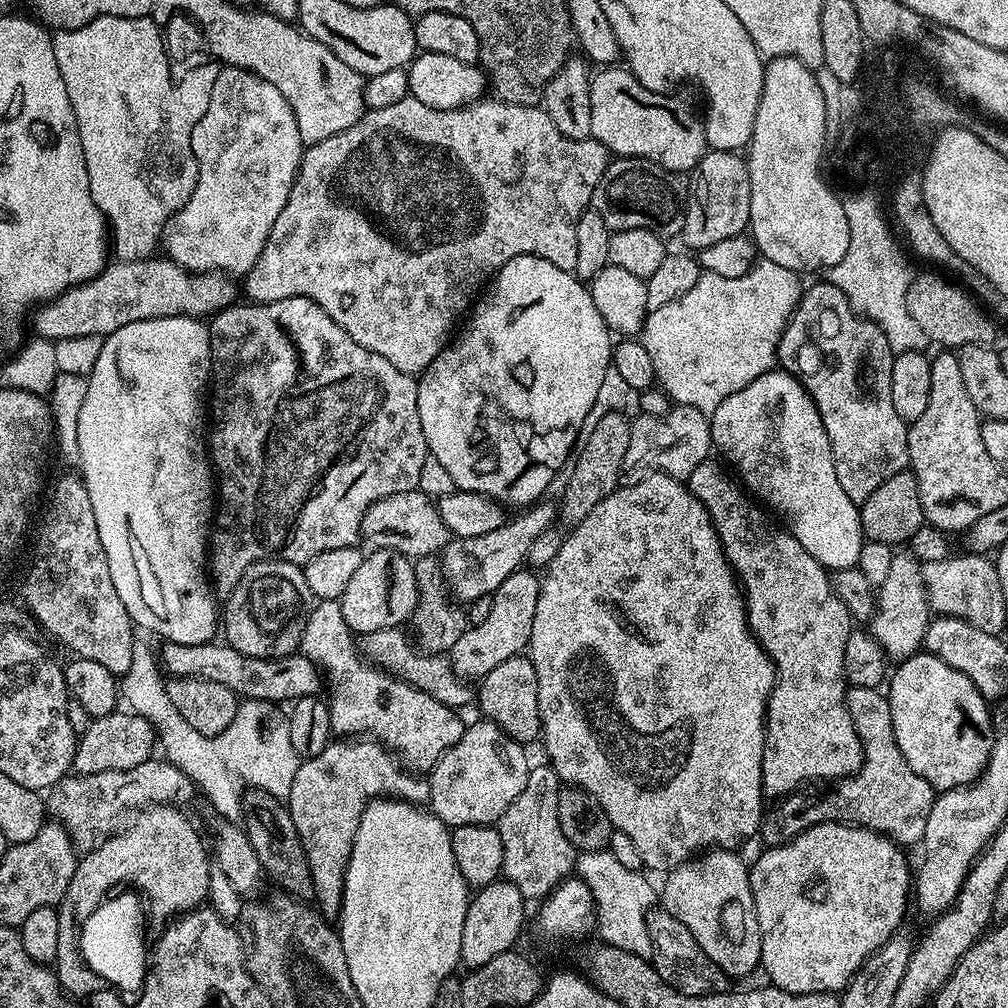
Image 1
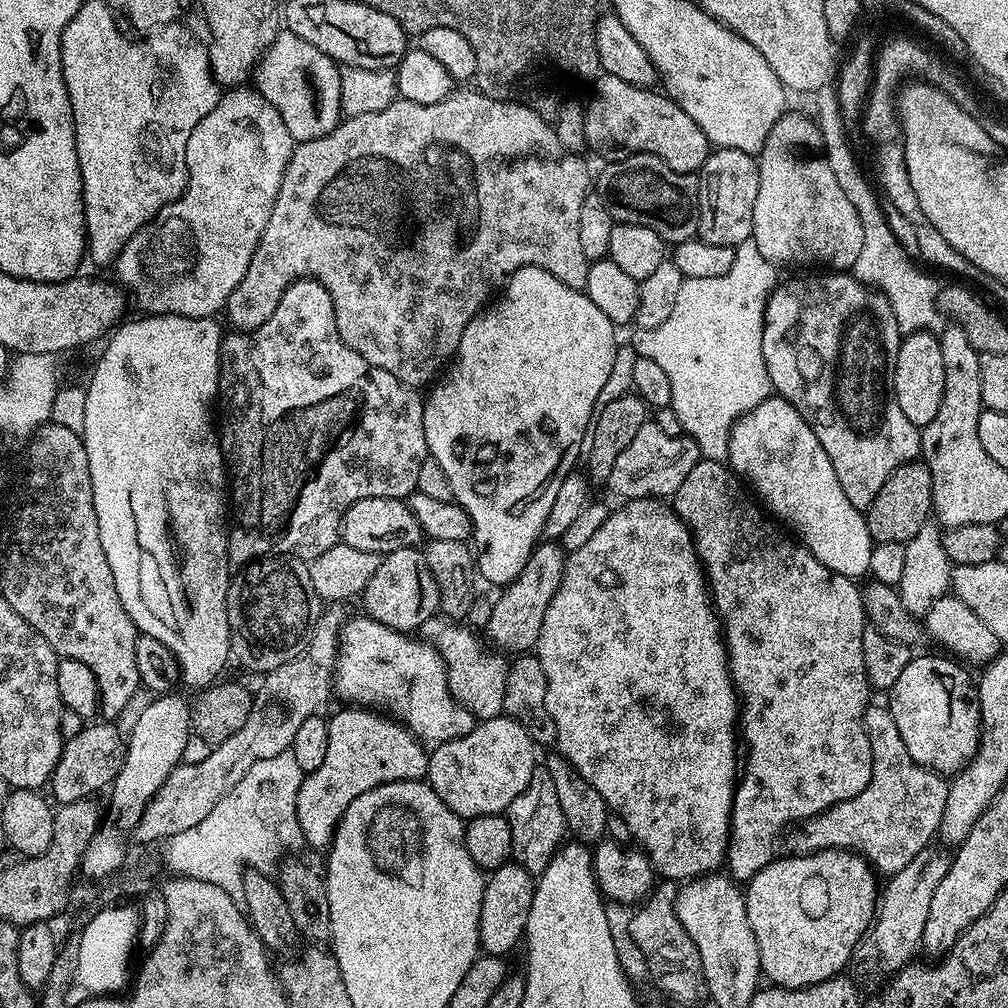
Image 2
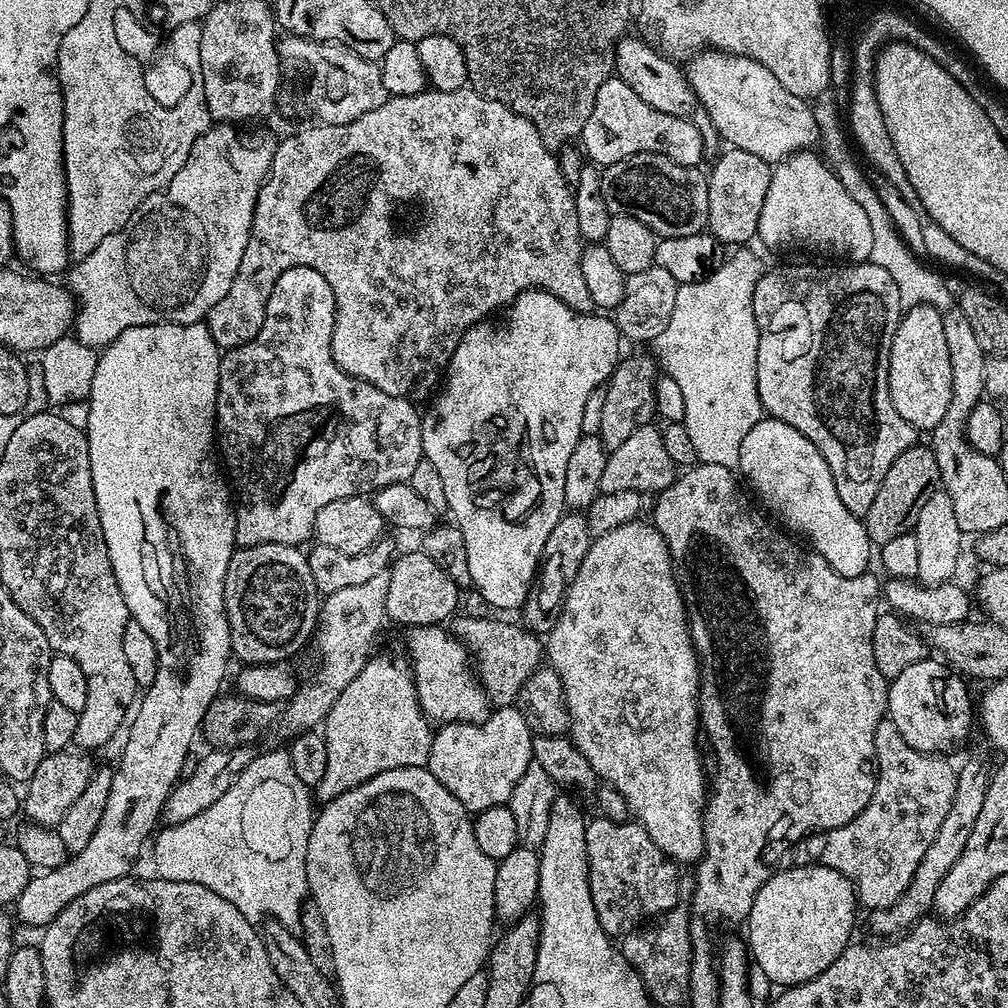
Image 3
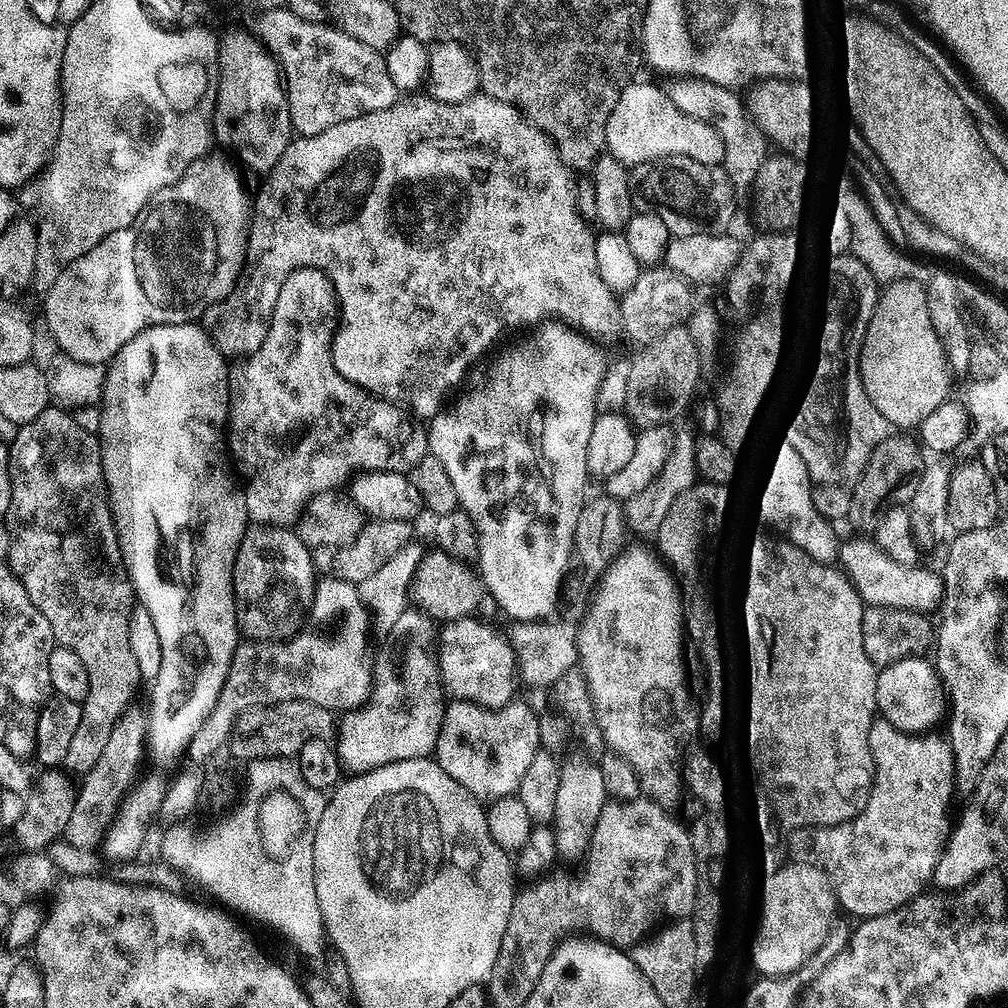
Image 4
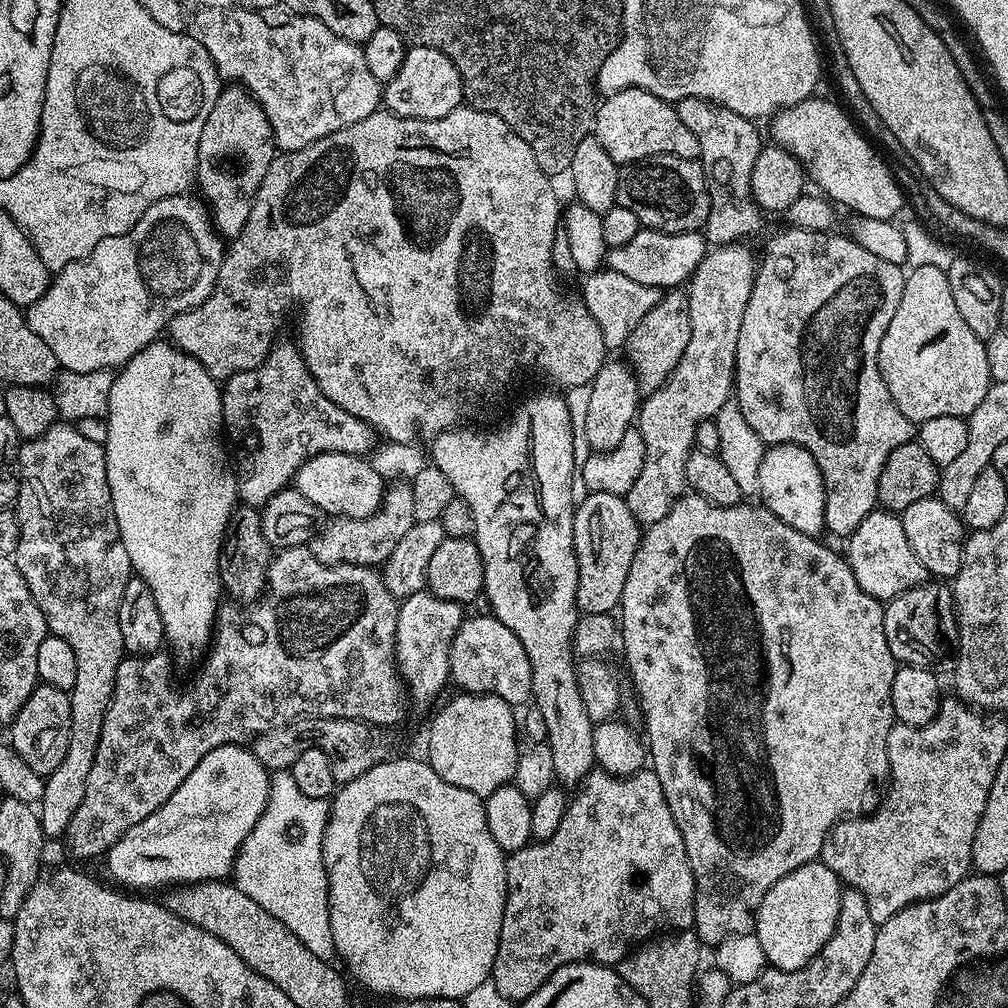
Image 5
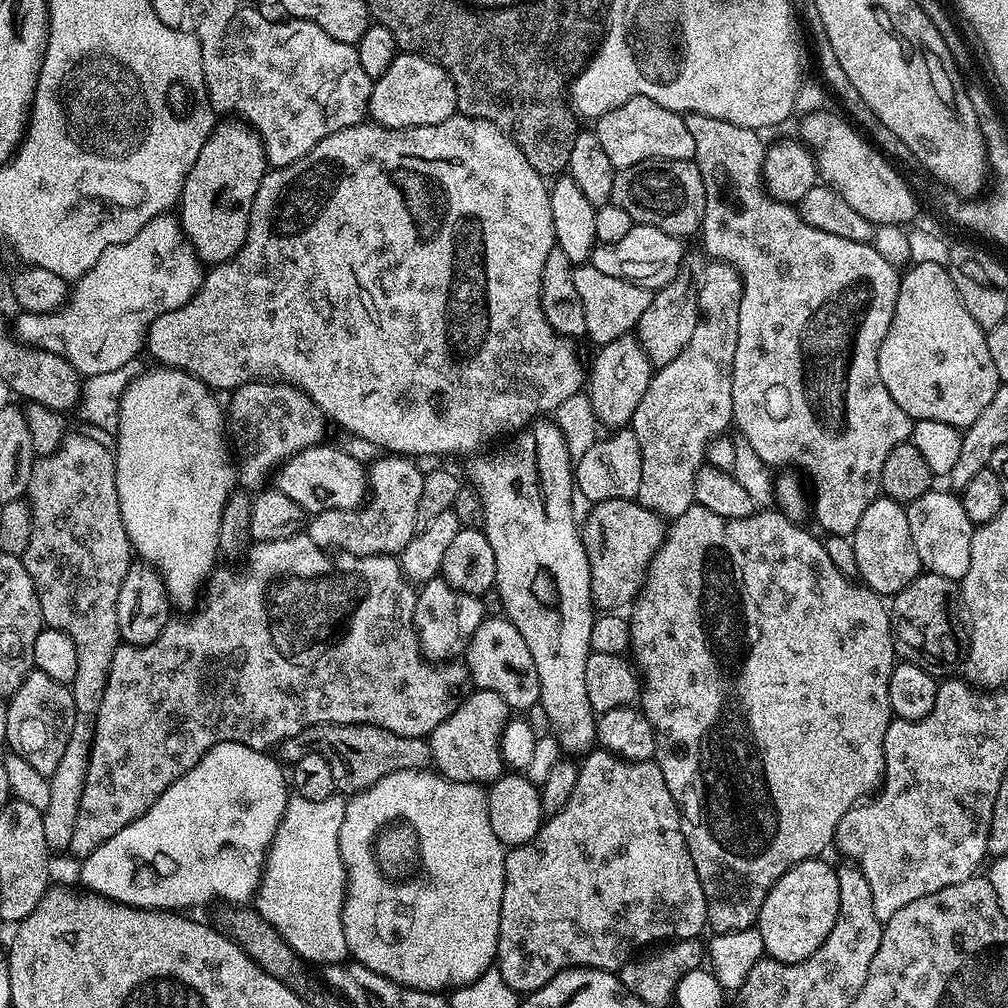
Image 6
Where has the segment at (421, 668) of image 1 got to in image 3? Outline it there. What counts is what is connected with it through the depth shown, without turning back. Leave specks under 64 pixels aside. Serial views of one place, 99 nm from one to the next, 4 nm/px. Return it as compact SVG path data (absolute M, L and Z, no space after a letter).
M463 614L453 617L450 622L452 635L469 649L473 661L478 662L477 679L487 693L489 703L496 708L511 707L517 701L526 678L532 676L544 660L544 646L541 639L523 625L516 624L495 620L492 616L476 619Z

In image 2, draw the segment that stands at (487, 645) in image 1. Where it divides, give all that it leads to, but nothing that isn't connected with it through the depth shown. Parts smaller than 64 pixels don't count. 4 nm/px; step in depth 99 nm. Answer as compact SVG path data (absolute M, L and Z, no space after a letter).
M540 542L533 548L526 566L503 589L499 597L495 597L490 622L486 629L487 643L501 653L524 654L535 649L538 638L542 634L542 618L546 618L546 610L562 582L566 552L559 543Z

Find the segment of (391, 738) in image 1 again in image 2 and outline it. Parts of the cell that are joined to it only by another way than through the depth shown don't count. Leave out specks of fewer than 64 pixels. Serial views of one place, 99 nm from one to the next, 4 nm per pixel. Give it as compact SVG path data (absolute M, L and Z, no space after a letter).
M359 614L345 619L336 645L336 667L332 678L332 691L335 699L344 701L348 706L373 708L400 721L416 735L425 746L445 744L454 738L470 734L477 726L477 719L472 712L451 696L447 686L446 666L442 656L431 645L419 638L413 638L407 632L399 632L382 622L372 619L367 614Z

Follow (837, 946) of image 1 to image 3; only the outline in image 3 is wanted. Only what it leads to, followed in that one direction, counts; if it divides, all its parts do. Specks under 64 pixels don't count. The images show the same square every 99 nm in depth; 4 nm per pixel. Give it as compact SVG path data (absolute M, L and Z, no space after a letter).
M813 862L805 868L773 872L762 890L758 890L746 921L746 947L755 967L757 964L764 971L765 978L773 980L779 986L801 984L822 974L822 970L826 970L830 962L839 958L842 950L853 939L852 927L856 924L856 908L858 909L858 897L855 888L841 872L828 868L825 864Z

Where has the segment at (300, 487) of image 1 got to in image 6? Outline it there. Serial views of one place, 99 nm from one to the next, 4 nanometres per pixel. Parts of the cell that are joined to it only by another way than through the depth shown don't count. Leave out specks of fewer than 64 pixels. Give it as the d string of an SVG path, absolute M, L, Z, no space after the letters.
M249 382L240 385L231 393L231 396L232 402L226 406L226 428L230 433L231 447L237 453L239 453L238 451L244 452L244 457L241 460L239 457L238 460L238 476L245 485L260 483L263 485L265 483L265 481L263 482L264 474L270 468L275 469L295 452L301 452L304 448L312 448L325 439L326 417L324 411L300 388L279 382Z

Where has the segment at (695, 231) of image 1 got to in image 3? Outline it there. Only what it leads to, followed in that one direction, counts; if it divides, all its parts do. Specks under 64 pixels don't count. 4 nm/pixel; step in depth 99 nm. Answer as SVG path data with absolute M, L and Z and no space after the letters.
M737 148L718 159L708 172L709 197L708 227L717 243L742 246L754 240L762 206L765 204L773 169L757 155L740 151Z

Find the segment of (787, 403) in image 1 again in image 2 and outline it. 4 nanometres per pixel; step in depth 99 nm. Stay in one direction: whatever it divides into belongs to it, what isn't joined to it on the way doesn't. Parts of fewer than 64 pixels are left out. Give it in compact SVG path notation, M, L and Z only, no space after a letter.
M772 394L744 416L737 417L736 424L730 430L726 460L737 476L756 487L757 494L772 507L771 515L777 521L785 520L793 528L791 531L795 539L808 548L810 554L814 554L814 558L822 562L822 566L826 566L831 572L853 578L860 578L860 575L868 572L874 541L865 513L854 507L846 494L842 494L834 466L830 466L826 450L822 450L822 442L818 442L814 430L810 430L810 426L790 401Z

